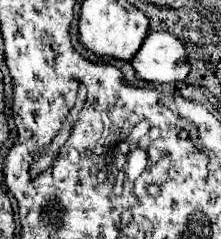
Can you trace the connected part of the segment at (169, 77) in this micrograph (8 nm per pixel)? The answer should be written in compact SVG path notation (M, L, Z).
M148 33L132 57L132 67L136 77L148 83L178 83L190 73L184 45L168 33Z

